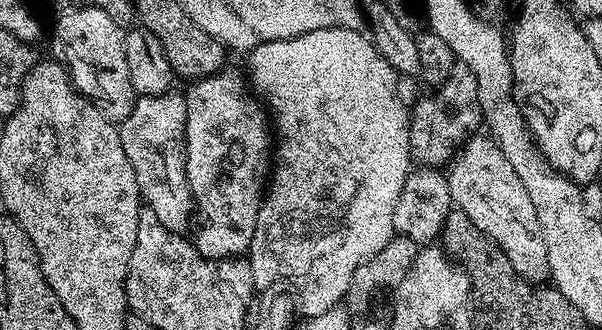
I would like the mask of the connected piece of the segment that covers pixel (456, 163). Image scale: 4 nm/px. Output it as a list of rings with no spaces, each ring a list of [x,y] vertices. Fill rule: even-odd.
[[[483,134],[472,135],[465,147],[457,150],[448,163],[447,183],[450,188],[451,201],[485,232],[509,256],[509,264],[513,264],[515,271],[532,284],[543,284],[549,278],[549,252],[545,252],[545,236],[541,236],[541,220],[537,220],[537,210],[525,189],[525,184],[517,177],[517,172],[509,165],[504,154],[497,148],[494,141]]]

